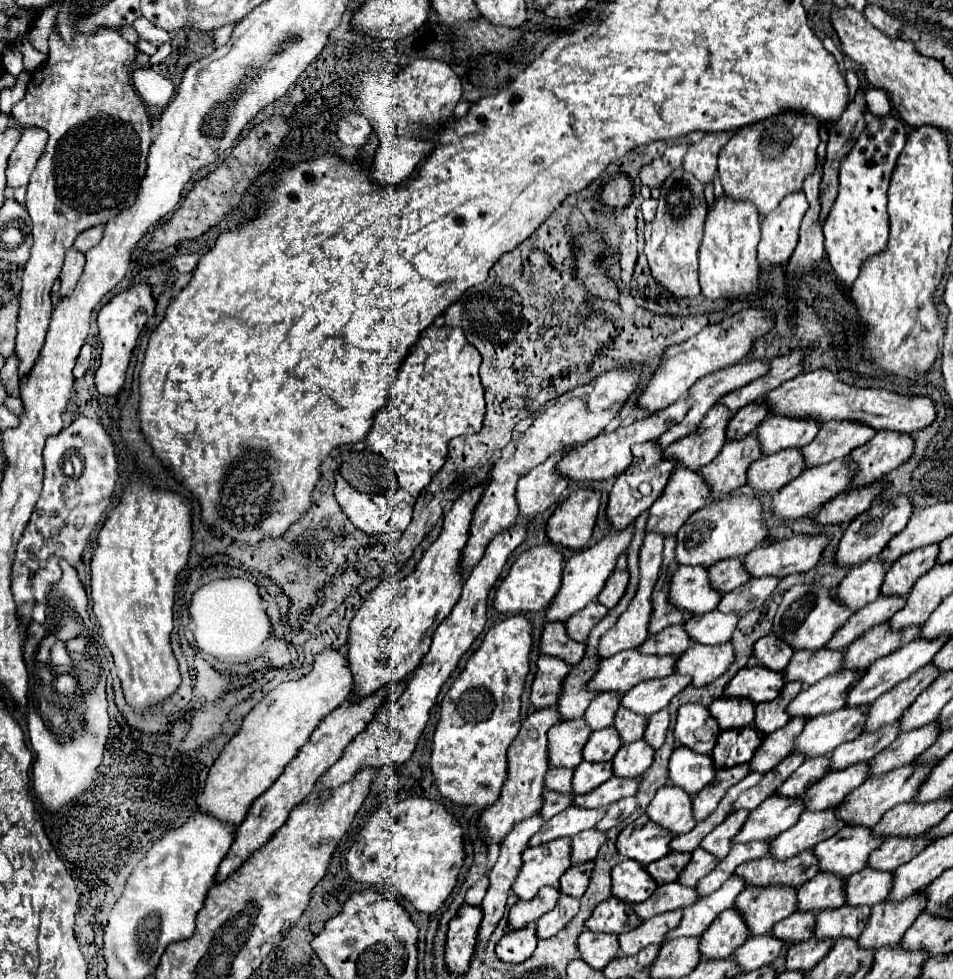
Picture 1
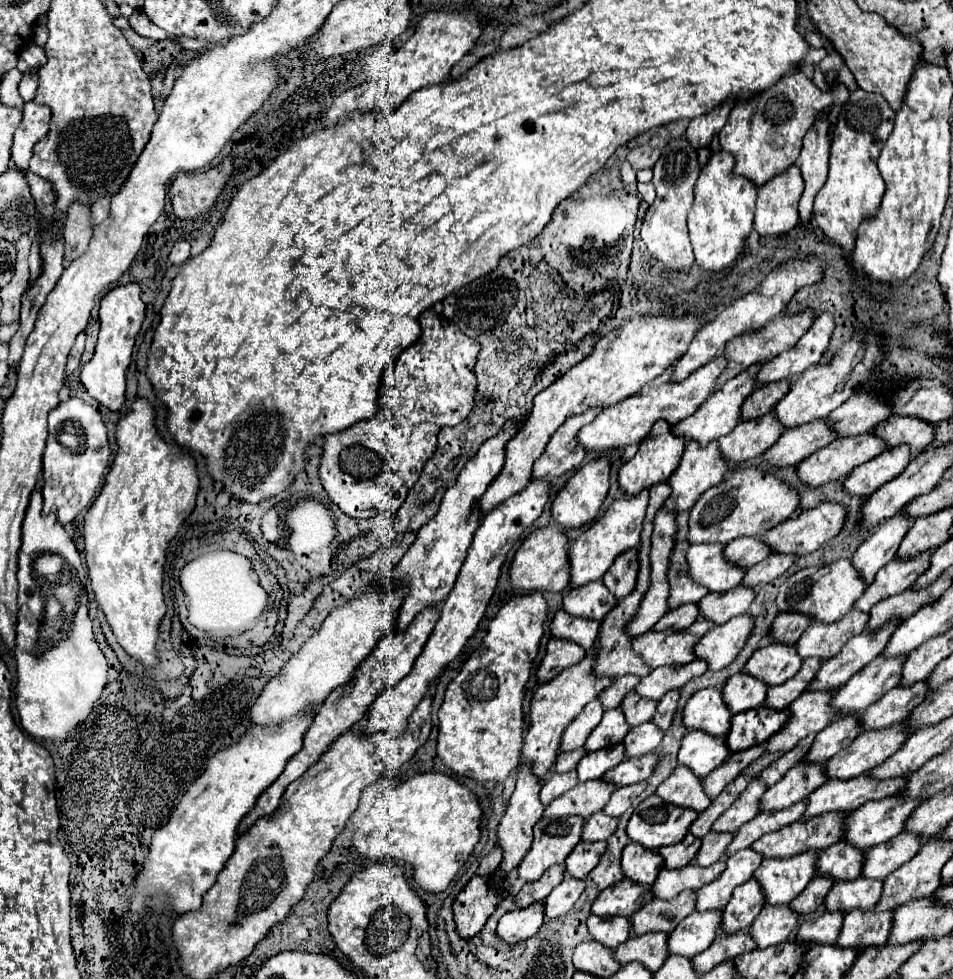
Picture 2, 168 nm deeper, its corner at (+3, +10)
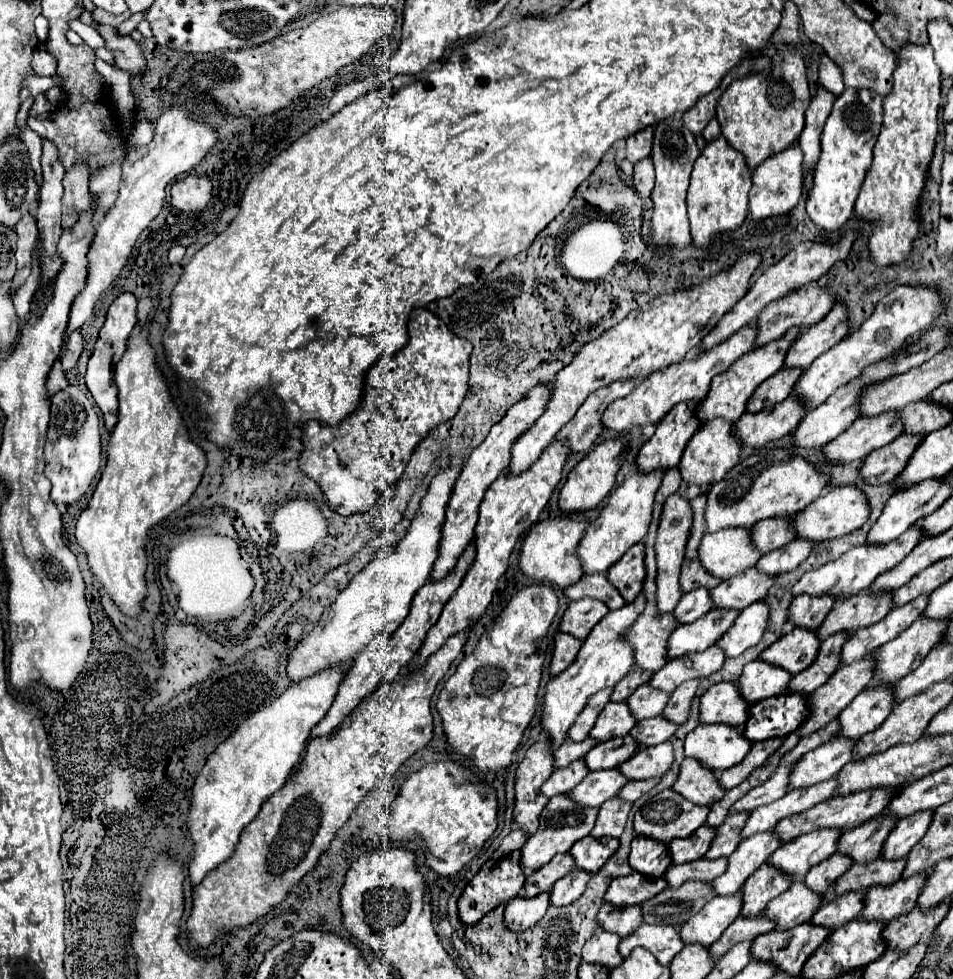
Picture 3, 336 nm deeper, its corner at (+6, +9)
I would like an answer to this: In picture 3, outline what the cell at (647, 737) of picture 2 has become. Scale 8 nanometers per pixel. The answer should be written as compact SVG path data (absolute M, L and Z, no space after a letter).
M653 717L653 719L637 721L629 735L641 747L651 747L651 745L659 745L659 743L667 741L675 733L675 729L677 729L677 725L665 721L663 717Z

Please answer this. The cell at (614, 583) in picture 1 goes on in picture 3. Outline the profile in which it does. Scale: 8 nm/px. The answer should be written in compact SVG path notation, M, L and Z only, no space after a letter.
M637 543L607 571L607 579L627 603L631 603L643 589L643 579L645 579L643 557L645 557L645 547L643 543Z

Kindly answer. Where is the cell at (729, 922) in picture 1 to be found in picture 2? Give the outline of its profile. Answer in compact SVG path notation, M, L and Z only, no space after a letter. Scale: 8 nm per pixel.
M748 880L738 886L732 894L732 900L722 912L722 930L724 932L740 932L748 930L752 920L760 914L764 906L764 896L760 896L760 884L756 880Z

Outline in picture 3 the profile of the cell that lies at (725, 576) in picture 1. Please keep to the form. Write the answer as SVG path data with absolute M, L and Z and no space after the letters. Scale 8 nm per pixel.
M781 517L759 521L751 529L751 543L761 555L767 555L779 549L781 545L787 545L793 539L795 539L795 533L789 525L789 519L781 519Z

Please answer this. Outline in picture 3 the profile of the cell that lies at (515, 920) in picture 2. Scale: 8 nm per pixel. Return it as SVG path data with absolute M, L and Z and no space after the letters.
M541 893L533 899L515 897L505 907L505 927L517 933L527 931L537 921L541 921L547 907L549 907L549 893Z

